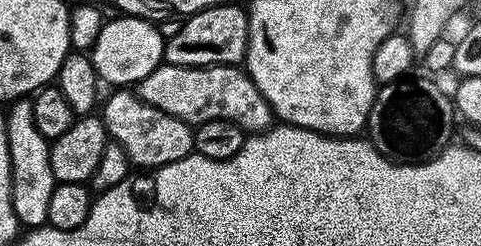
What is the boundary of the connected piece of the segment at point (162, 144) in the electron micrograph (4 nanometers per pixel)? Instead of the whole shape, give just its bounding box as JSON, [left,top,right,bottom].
[99,87,194,171]

